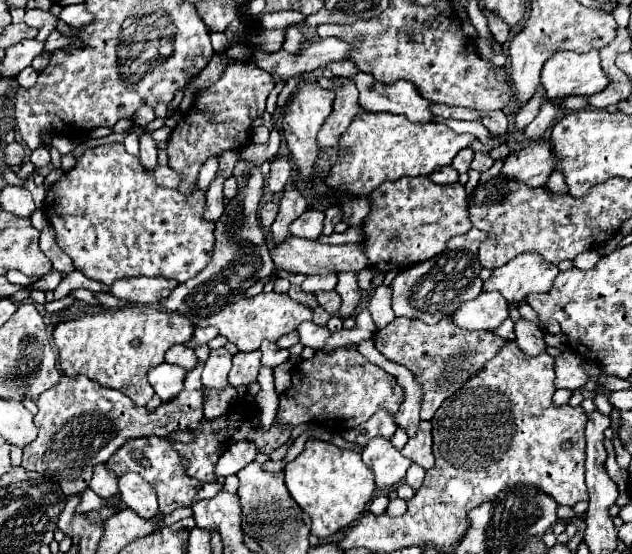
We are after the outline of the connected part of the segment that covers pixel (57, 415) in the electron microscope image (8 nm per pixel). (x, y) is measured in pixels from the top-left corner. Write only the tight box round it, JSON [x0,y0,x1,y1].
[22,363,204,495]

